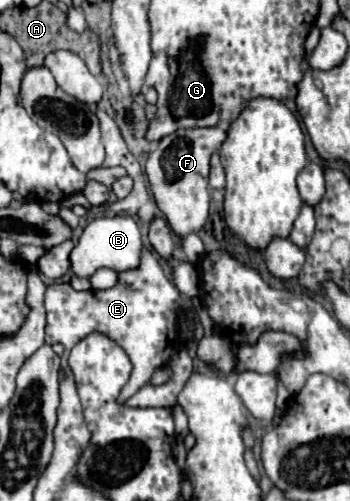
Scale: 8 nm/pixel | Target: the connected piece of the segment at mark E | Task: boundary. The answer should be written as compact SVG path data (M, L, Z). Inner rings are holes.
M144 249L142 253L142 265L132 271L124 271L118 275L118 283L112 289L104 291L74 291L70 283L54 283L46 291L46 343L62 343L64 351L70 351L82 337L86 337L92 331L100 331L108 335L110 339L118 341L118 345L128 353L134 369L130 375L128 385L122 389L120 403L124 403L132 393L136 393L142 385L150 381L156 369L166 365L172 353L176 351L178 341L178 289L166 275L160 255L152 249Z

